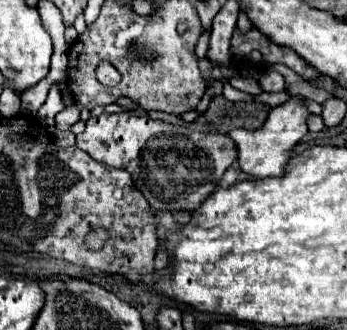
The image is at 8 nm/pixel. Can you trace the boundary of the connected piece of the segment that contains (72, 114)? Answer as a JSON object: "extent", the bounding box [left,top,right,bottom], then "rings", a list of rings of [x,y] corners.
{"extent":[56,105,80,131],"rings":[[[72,105],[72,107],[66,107],[66,109],[62,109],[58,115],[56,115],[56,129],[60,129],[60,131],[68,131],[74,123],[78,123],[80,121],[80,111],[78,111],[78,107],[76,105]]]}

